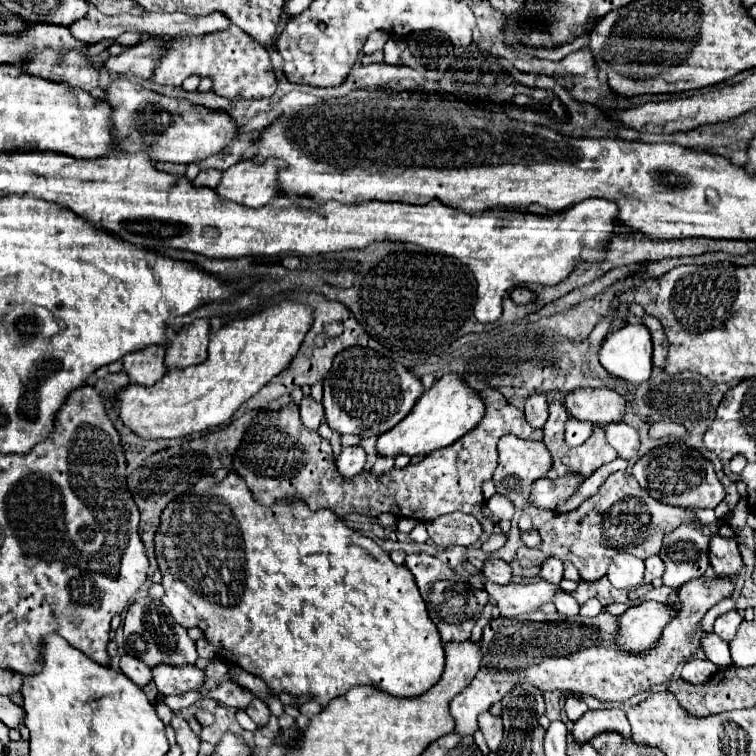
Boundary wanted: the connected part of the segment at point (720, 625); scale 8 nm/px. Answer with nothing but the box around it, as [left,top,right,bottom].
[714,610,742,642]

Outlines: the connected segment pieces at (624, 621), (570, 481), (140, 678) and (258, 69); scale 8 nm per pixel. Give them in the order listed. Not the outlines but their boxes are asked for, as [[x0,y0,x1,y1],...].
[[618,602,672,652],[530,474,580,512],[120,654,152,688],[152,24,278,100]]

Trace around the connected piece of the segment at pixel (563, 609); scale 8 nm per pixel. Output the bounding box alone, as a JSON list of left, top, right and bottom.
[552,590,580,616]

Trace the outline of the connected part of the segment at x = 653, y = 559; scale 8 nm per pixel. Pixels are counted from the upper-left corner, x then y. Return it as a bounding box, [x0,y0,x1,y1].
[644,556,664,584]

